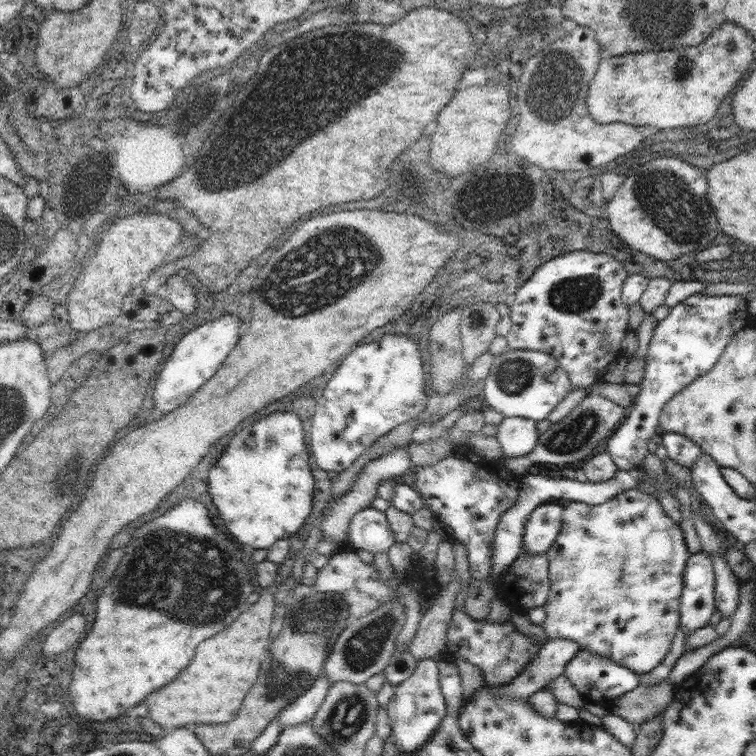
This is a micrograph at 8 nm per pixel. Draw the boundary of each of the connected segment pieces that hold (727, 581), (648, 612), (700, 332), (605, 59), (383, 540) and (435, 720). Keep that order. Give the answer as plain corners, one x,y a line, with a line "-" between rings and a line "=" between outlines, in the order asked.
710,554
715,573
715,609
731,618
739,604
739,581
722,554
=
636,487
616,494
614,498
602,502
602,504
565,502
562,510
562,528
560,528
558,536
545,553
549,560
549,596
543,606
546,612
543,628
548,640
554,638
572,639
572,641
578,643
580,650
590,650
592,653
610,658
611,661
632,669
634,673
639,674
641,677
653,671
666,658
666,654
670,651
676,632
679,629
683,575
687,560
691,554
688,552
688,547
686,547
682,527
666,514
660,501
654,495
650,495
650,493
=
694,294
673,306
668,316
656,325
649,342
640,395
634,398
626,421
603,446
618,470
643,468
642,460
649,452
648,442
656,432
658,418
666,402
714,368
730,339
745,327
747,312
752,314
750,300
742,299
740,295
=
724,22
722,26
714,29
712,34
708,35
702,41
700,46
688,46
688,48
682,48
682,50
664,50
664,52
640,52
640,54
623,54
623,55
607,55
605,54
600,61
598,70
590,82
590,88
588,90
588,97
586,98
588,111
592,114
592,118
599,124
608,124
608,122
626,122
626,124
636,124
636,126
642,126
642,124
656,124
658,128
666,128
668,124
674,126
696,126
698,122
700,124
706,124
714,118
718,106
722,104
724,96
736,86
736,82
742,78
742,74
750,68
752,60
754,60
754,50
752,50
752,44
754,44
754,37
750,36
750,32
746,32
746,29
738,24
732,22
=
372,506
352,516
347,539
357,550
366,550
374,555
388,552
396,541
385,513
=
426,657
417,661
410,677
405,678
394,692
385,708
392,727
392,738
400,752
416,752
436,732
440,721
446,715
447,707
439,684
438,658

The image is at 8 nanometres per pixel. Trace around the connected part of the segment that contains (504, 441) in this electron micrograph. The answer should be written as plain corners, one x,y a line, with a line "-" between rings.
504,417
498,426
497,439
504,458
525,457
538,442
537,422
526,417

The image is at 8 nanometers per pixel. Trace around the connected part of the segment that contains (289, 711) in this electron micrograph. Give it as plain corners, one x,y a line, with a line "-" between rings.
322,674
308,690
284,707
278,716
283,730
312,721
324,702
330,685
330,679

